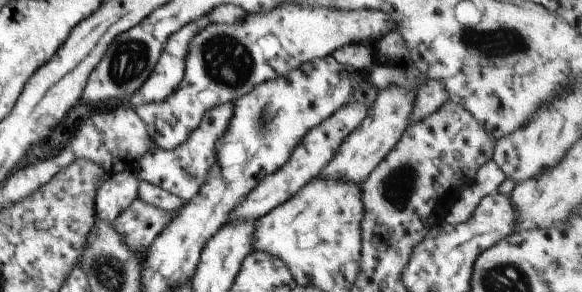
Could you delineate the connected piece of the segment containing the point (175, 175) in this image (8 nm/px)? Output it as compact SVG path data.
M229 102L203 114L199 127L189 139L174 150L153 147L138 161L137 176L162 190L181 198L184 202L191 201L205 184L209 172L217 165L216 145L224 136L234 116L234 104Z

